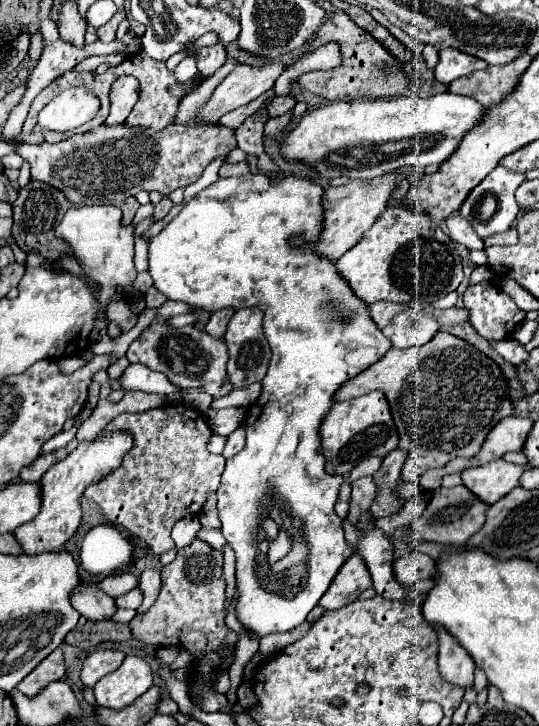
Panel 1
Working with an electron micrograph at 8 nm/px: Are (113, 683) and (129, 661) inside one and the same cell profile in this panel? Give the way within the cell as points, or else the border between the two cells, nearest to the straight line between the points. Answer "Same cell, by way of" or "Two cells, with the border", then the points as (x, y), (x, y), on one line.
Same cell, by way of (123, 676)

